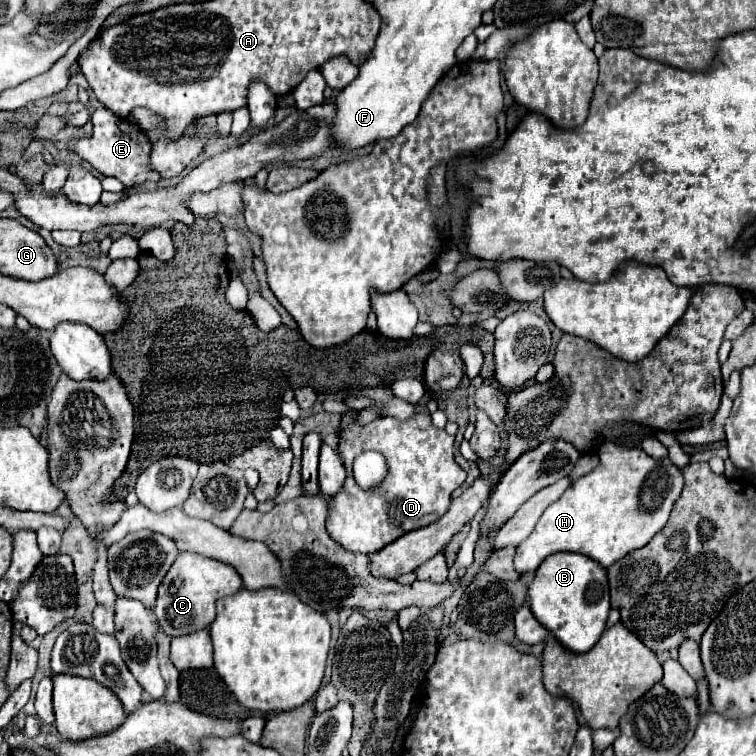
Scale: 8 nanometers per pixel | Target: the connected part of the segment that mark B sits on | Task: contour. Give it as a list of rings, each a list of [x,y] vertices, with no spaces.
[[[553,554],[537,568],[529,584],[529,608],[537,622],[567,650],[589,652],[601,638],[609,614],[607,570],[583,554]]]

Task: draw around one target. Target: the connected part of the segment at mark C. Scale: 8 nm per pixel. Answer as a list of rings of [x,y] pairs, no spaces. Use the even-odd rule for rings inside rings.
[[[179,552],[163,582],[159,584],[155,616],[165,626],[169,636],[191,634],[193,630],[201,630],[201,626],[209,626],[215,618],[215,602],[217,598],[235,594],[243,586],[241,576],[227,564],[209,560],[201,554]]]

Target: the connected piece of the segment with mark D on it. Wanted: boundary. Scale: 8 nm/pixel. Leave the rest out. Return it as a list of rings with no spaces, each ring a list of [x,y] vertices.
[[[427,412],[413,414],[405,422],[383,416],[365,426],[357,426],[355,422],[347,424],[345,416],[343,426],[339,454],[345,468],[351,468],[355,454],[361,454],[365,448],[379,450],[389,464],[387,478],[375,490],[363,492],[349,474],[341,494],[329,500],[331,516],[327,530],[329,536],[345,550],[363,554],[379,552],[399,536],[439,520],[449,510],[451,492],[465,482],[467,472],[453,460],[455,438],[445,430],[435,428]]]

